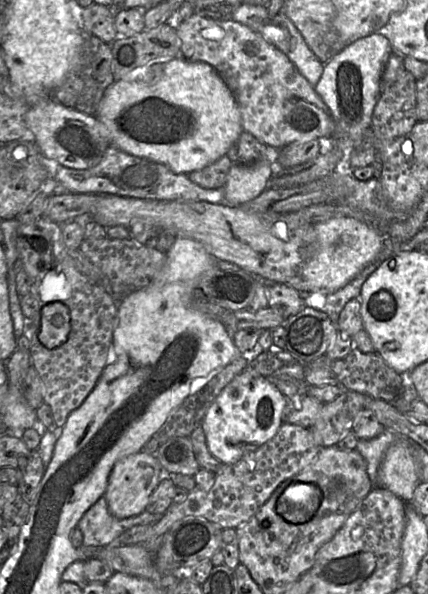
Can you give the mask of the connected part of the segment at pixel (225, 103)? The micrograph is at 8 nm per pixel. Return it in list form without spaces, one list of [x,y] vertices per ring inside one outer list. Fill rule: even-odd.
[[[177,56],[172,58],[167,63],[164,63],[163,74],[153,84],[145,84],[142,82],[127,82],[123,79],[115,80],[105,90],[96,113],[96,118],[105,126],[110,140],[110,145],[114,145],[121,151],[130,155],[163,164],[176,174],[187,175],[191,172],[203,169],[204,167],[207,167],[216,162],[222,156],[227,155],[229,149],[233,145],[237,144],[242,132],[244,131],[238,103],[222,77],[211,65],[200,61],[189,61],[182,56]]]

